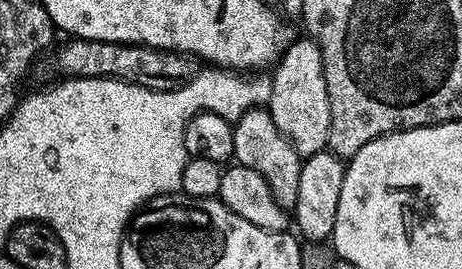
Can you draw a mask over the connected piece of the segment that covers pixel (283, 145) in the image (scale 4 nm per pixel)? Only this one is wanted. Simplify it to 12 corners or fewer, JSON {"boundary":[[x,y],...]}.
{"boundary":[[264,108],[234,123],[232,158],[295,211],[302,159]]}

